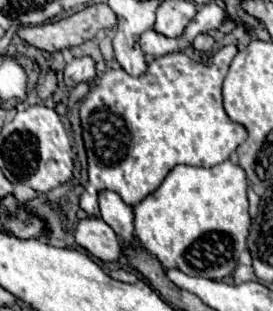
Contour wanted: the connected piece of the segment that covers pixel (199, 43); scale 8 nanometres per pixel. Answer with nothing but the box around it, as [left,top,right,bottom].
[194,35,214,53]

